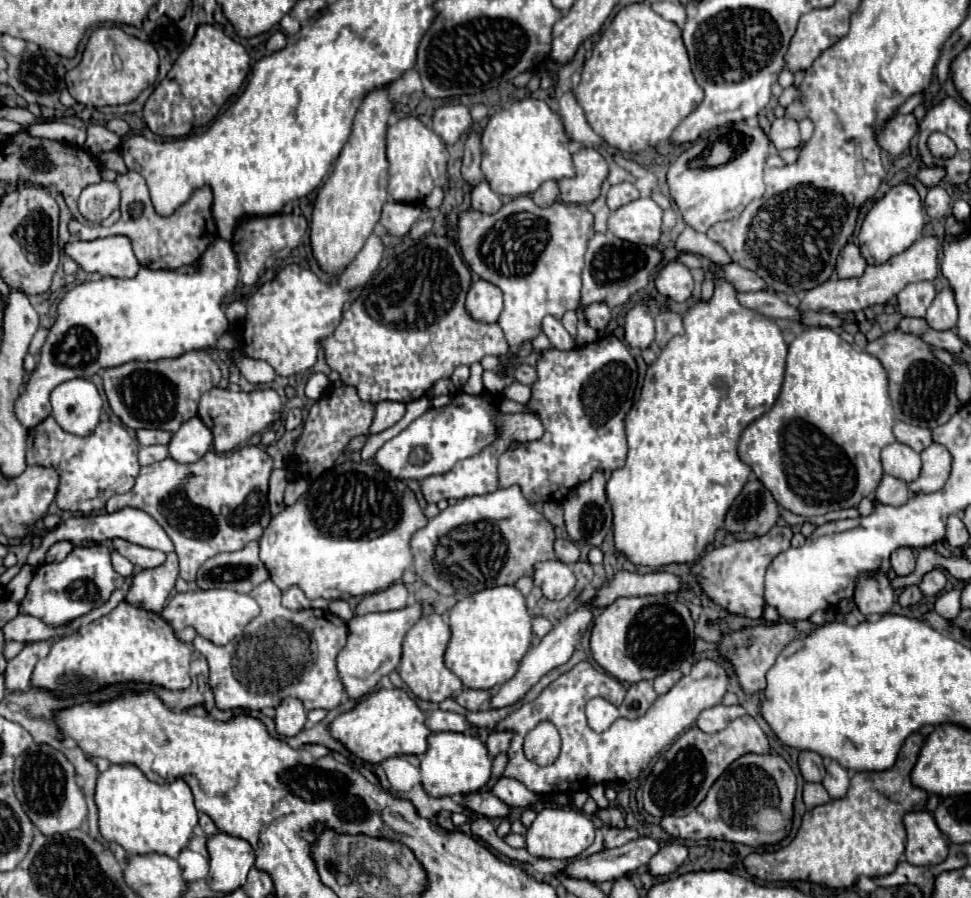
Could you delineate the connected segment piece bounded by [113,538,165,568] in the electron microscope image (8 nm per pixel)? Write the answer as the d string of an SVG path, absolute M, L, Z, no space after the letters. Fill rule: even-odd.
M115 538L113 546L115 546L115 550L121 556L125 556L127 560L131 560L139 568L157 568L157 566L161 566L165 562L165 554L161 550L143 548L143 546L131 544L131 542L121 540L121 538Z

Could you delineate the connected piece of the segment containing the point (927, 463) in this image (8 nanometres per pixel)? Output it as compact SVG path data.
M933 442L929 448L925 448L921 452L921 460L923 460L923 468L917 480L909 482L909 490L913 494L919 492L937 492L939 488L943 488L943 484L949 478L951 472L951 454L945 446Z

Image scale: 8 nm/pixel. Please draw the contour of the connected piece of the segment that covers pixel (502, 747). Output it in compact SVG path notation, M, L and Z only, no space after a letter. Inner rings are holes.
M491 732L489 738L487 738L487 742L485 742L489 756L495 758L497 754L507 752L509 742L511 742L511 732Z

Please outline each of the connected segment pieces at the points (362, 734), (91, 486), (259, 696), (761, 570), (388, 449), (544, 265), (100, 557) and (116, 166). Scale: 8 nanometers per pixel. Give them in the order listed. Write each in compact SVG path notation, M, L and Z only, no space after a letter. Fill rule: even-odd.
M381 688L361 700L353 710L339 714L329 724L331 736L341 742L353 756L369 764L381 764L389 756L415 754L421 756L427 750L427 736L431 730L425 726L425 714L419 706L399 688Z
M53 416L45 418L39 426L29 432L27 438L27 464L53 466L59 470L59 488L55 496L55 504L61 510L91 514L105 506L113 494L129 492L139 474L137 462L139 444L137 440L121 426L113 422L99 422L93 434L79 438L65 432Z
M265 580L261 582L257 588L253 588L253 592L249 592L249 596L253 600L257 600L261 614L257 618L253 618L243 634L239 634L237 638L233 638L229 644L225 646L215 646L213 642L197 636L193 640L193 646L199 654L203 654L209 662L209 686L213 688L215 694L215 704L219 710L263 710L263 708L275 708L283 698L293 696L297 700L301 700L305 704L307 710L313 708L323 708L323 710L333 710L339 706L341 698L343 698L343 682L339 678L337 672L337 664L335 658L341 652L341 648L345 646L347 640L347 624L335 616L333 622L333 614L329 614L327 610L287 610L281 604L281 590L271 582Z
M773 526L765 536L733 542L721 548L707 552L697 564L695 572L701 576L701 588L711 596L713 602L727 608L731 614L747 616L751 620L759 620L765 610L763 598L763 578L769 562L791 544L791 528L789 526Z
M457 392L449 406L429 408L423 416L411 422L401 434L387 440L375 454L375 464L385 468L397 480L423 480L433 474L449 472L457 460L473 456L489 446L497 438L497 426L493 424L495 402L489 394L469 396Z
M517 196L501 206L495 214L483 214L465 210L457 222L457 244L471 272L479 278L495 284L503 292L505 308L497 320L509 346L521 346L527 340L535 340L541 334L541 320L551 314L557 320L567 310L581 308L581 270L583 254L587 248L587 232L593 226L593 214L585 206L555 202L547 208L539 208L531 196Z
M103 544L73 548L63 562L43 564L35 570L31 584L27 586L27 596L19 602L19 612L29 612L29 616L37 616L45 620L45 624L67 624L79 616L85 616L93 608L103 606L111 592L123 586L123 576L119 576L109 558L109 548Z
M102 152L94 156L99 166L116 171L118 174L127 172L127 167L118 152Z

